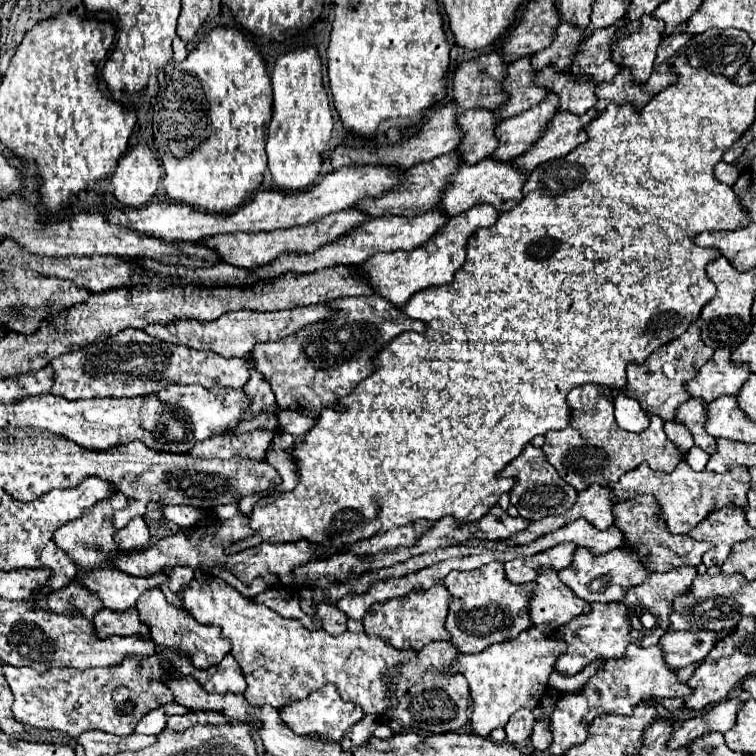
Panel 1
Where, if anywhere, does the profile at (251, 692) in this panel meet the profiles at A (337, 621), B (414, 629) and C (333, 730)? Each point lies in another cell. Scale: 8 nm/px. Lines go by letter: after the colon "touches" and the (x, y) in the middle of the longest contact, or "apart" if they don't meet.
A: touches (332, 634)
B: touches (389, 643)
C: touches (320, 688)

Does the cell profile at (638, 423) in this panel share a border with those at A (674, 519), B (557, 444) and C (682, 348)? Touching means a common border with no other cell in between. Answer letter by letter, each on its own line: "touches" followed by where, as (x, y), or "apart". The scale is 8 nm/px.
A: apart
B: touches (624, 428)
C: touches (635, 400)

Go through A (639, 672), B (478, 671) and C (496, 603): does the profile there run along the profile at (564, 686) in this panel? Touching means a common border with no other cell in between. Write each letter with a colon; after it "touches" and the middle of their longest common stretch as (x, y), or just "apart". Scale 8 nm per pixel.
A: touches (581, 685)
B: touches (548, 680)
C: apart

